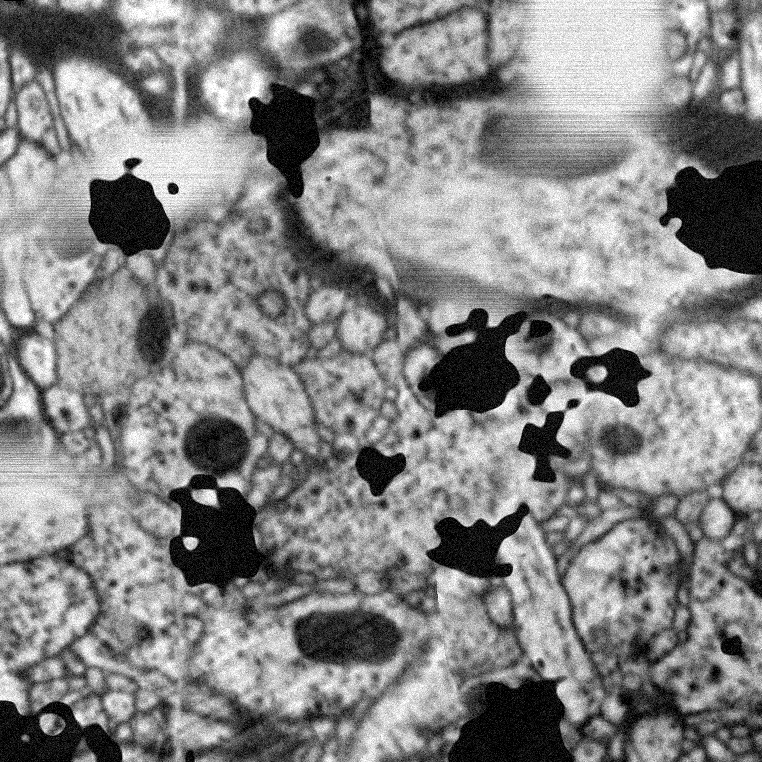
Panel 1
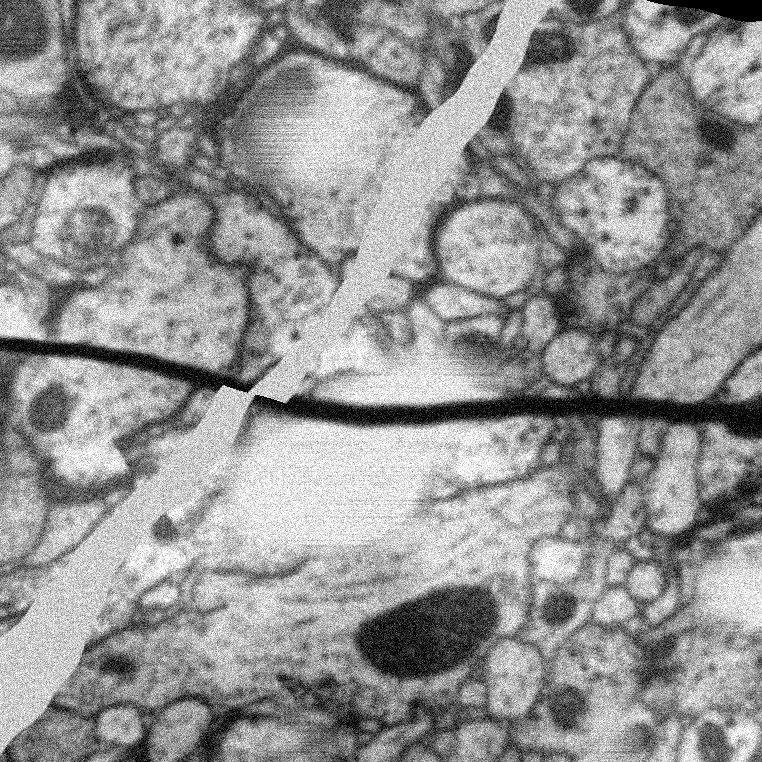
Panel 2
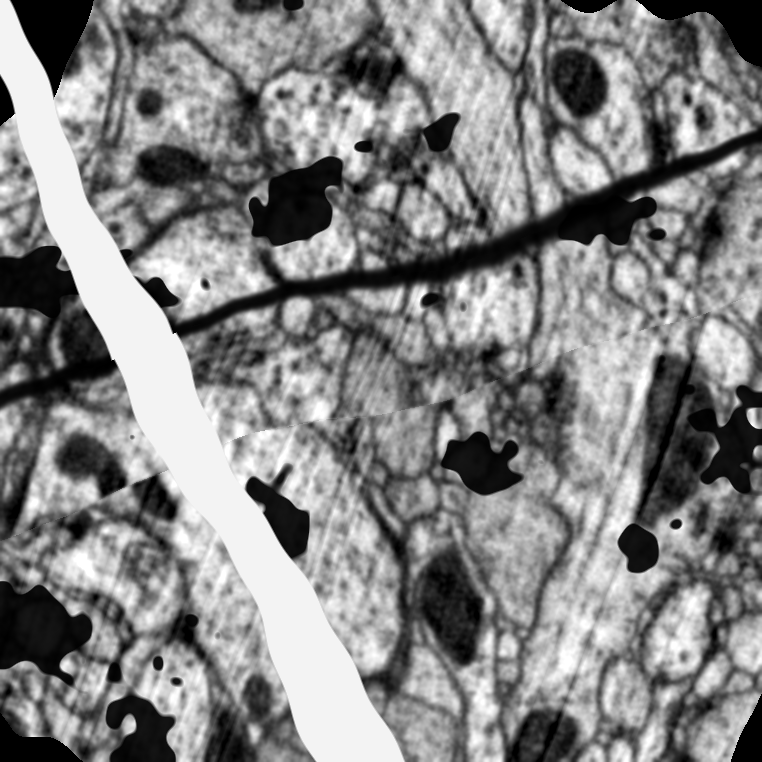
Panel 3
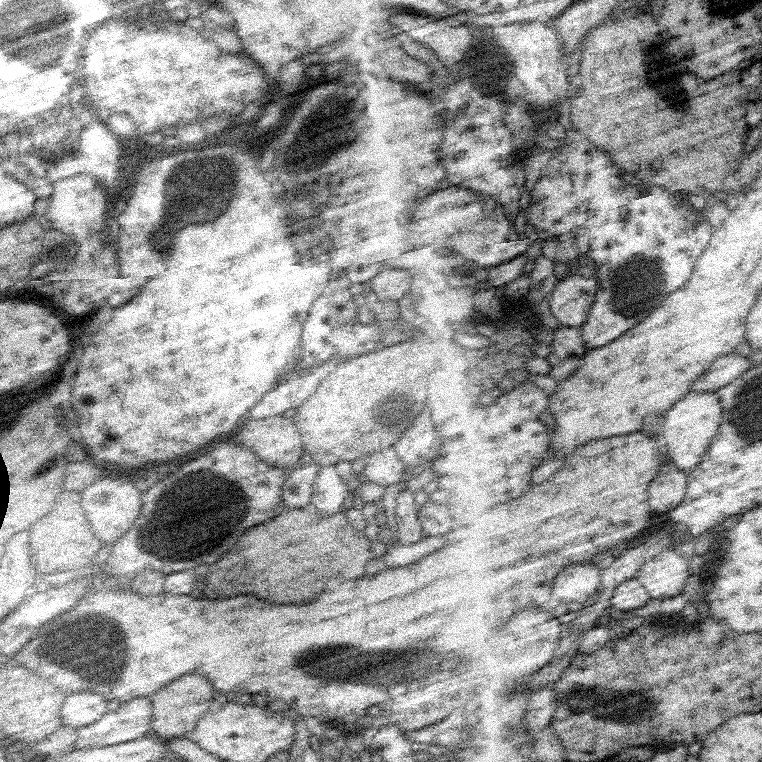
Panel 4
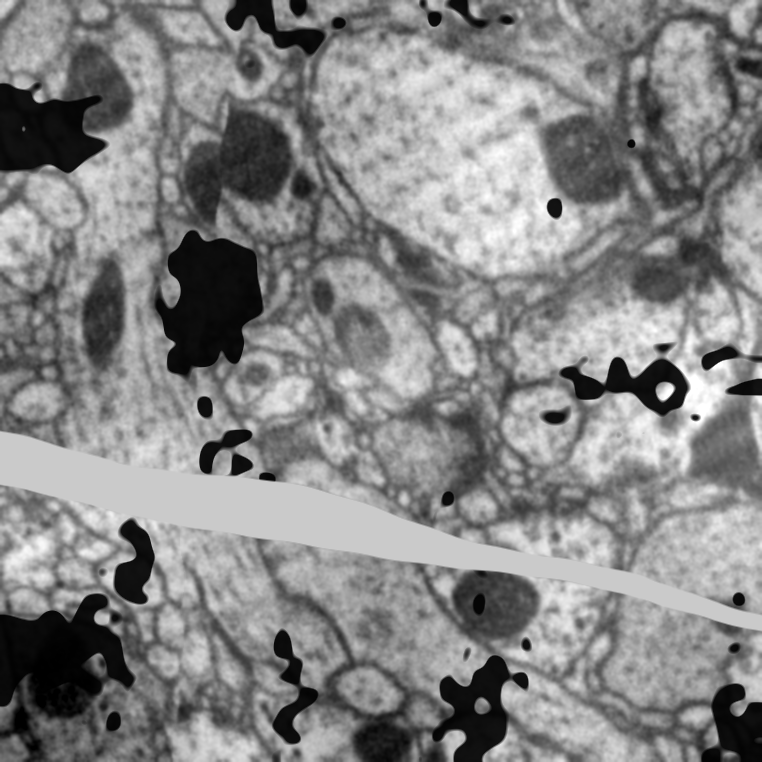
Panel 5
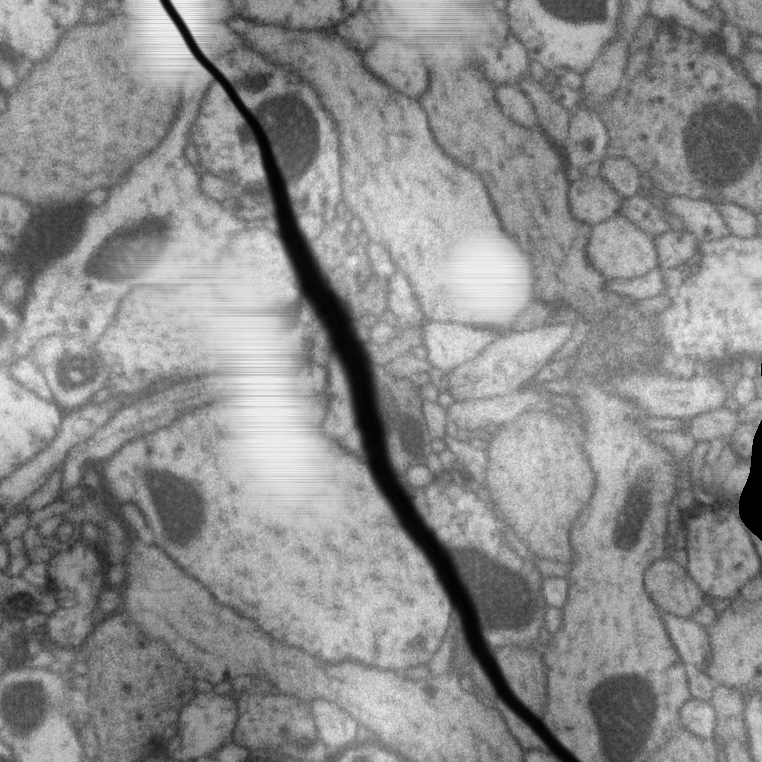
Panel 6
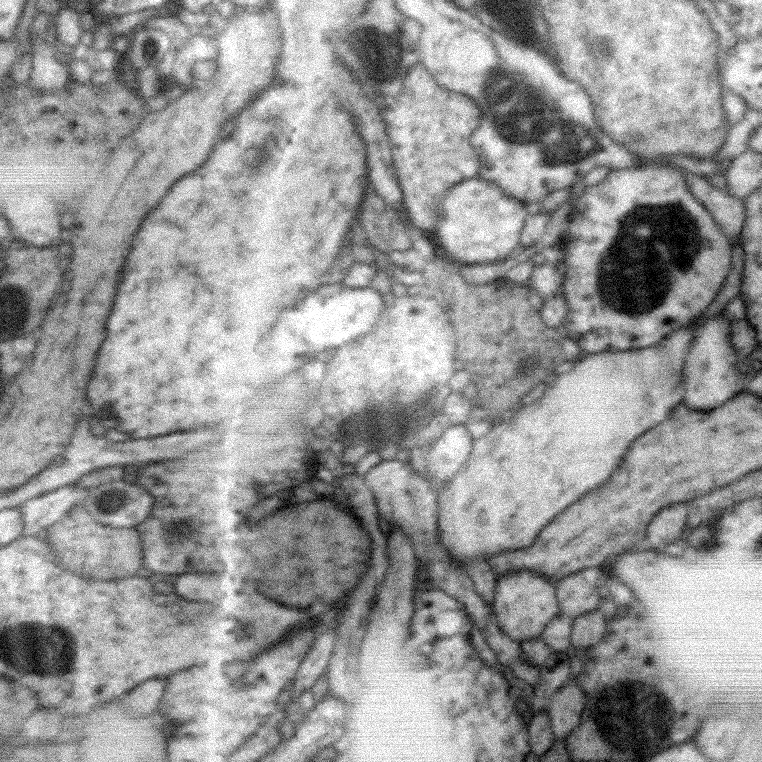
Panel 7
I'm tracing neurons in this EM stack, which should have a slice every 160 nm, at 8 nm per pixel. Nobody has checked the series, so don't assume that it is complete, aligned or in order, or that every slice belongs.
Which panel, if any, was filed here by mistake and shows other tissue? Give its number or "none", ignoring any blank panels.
1

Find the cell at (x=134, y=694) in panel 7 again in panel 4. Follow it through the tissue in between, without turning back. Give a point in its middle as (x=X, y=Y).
(x=133, y=722)

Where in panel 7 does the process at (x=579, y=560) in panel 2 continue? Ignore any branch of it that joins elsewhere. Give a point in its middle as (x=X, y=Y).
(x=576, y=597)

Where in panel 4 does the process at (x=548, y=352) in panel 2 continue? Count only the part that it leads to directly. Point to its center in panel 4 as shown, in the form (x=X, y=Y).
(x=571, y=301)

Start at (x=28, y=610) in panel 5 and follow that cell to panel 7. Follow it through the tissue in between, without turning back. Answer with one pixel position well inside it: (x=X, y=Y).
(x=567, y=708)

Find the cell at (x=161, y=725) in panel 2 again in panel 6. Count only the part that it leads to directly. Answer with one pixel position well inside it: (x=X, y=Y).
(x=670, y=584)

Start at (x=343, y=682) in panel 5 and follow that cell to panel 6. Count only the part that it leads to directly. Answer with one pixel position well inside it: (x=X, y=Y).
(x=401, y=65)

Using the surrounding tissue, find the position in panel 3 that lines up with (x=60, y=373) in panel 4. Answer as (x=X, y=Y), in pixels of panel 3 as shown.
(x=218, y=685)

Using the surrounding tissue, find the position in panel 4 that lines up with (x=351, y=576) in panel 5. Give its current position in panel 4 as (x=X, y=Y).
(x=584, y=414)

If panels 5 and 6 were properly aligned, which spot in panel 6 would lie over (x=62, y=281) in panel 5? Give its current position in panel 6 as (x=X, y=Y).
(x=680, y=514)

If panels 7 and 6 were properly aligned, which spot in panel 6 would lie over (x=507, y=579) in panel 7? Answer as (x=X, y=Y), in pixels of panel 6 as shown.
(x=577, y=267)

